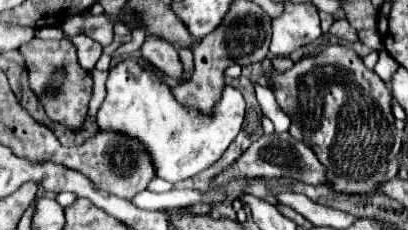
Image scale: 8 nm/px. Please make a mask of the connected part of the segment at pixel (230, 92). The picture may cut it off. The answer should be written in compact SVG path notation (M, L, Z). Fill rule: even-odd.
M127 58L117 62L109 70L107 96L97 112L97 126L107 132L121 132L141 142L153 160L155 176L175 184L205 170L227 150L227 146L241 130L245 100L235 86L225 86L221 100L213 106L211 114L205 114L193 106L181 104L173 96L171 86L153 70L155 66L147 64L145 58ZM129 68L137 68L141 78L131 74Z

